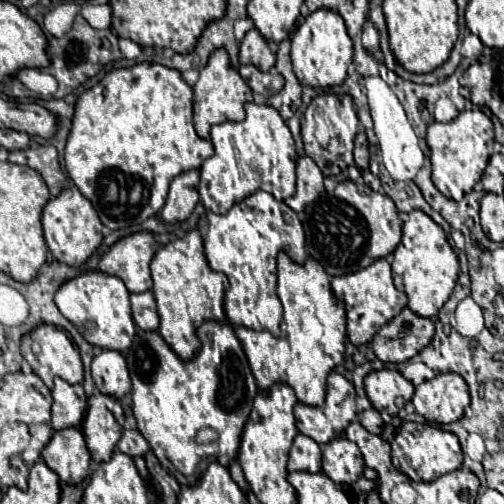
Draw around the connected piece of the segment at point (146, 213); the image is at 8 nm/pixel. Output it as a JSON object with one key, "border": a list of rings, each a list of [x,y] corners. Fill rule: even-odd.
{"border":[[[147,62],[135,64],[131,68],[113,70],[113,72],[105,74],[105,78],[95,88],[91,88],[91,90],[87,90],[79,96],[79,100],[75,104],[73,128],[69,132],[69,140],[67,140],[67,146],[65,146],[65,166],[67,166],[67,172],[73,180],[73,184],[79,188],[79,192],[97,208],[97,214],[99,214],[99,220],[103,222],[103,226],[107,226],[109,230],[123,230],[123,228],[129,228],[133,224],[141,224],[143,220],[147,220],[151,216],[157,216],[159,210],[163,208],[165,200],[167,200],[167,190],[169,190],[171,180],[175,176],[187,172],[187,170],[201,168],[203,160],[213,156],[213,144],[209,140],[199,138],[195,128],[193,128],[193,108],[191,106],[193,106],[193,88],[181,78],[181,72],[165,68],[161,64],[147,64]]]}

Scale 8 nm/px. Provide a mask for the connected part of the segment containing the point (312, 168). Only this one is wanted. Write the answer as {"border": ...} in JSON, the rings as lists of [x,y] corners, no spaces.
{"border":[[[303,156],[297,160],[297,192],[295,196],[287,198],[285,204],[291,206],[295,212],[305,210],[317,196],[323,192],[323,174],[319,166],[309,158]]]}

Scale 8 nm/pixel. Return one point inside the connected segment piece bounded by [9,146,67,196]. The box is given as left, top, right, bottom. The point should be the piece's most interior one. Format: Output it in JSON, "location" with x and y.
{"location":[44,159]}

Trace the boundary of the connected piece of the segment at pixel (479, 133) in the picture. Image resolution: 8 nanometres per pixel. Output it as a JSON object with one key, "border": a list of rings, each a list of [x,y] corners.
{"border":[[[479,108],[465,110],[447,124],[433,122],[427,128],[427,146],[431,148],[431,170],[437,190],[455,202],[469,194],[481,180],[487,160],[493,154],[493,144],[493,124]]]}

